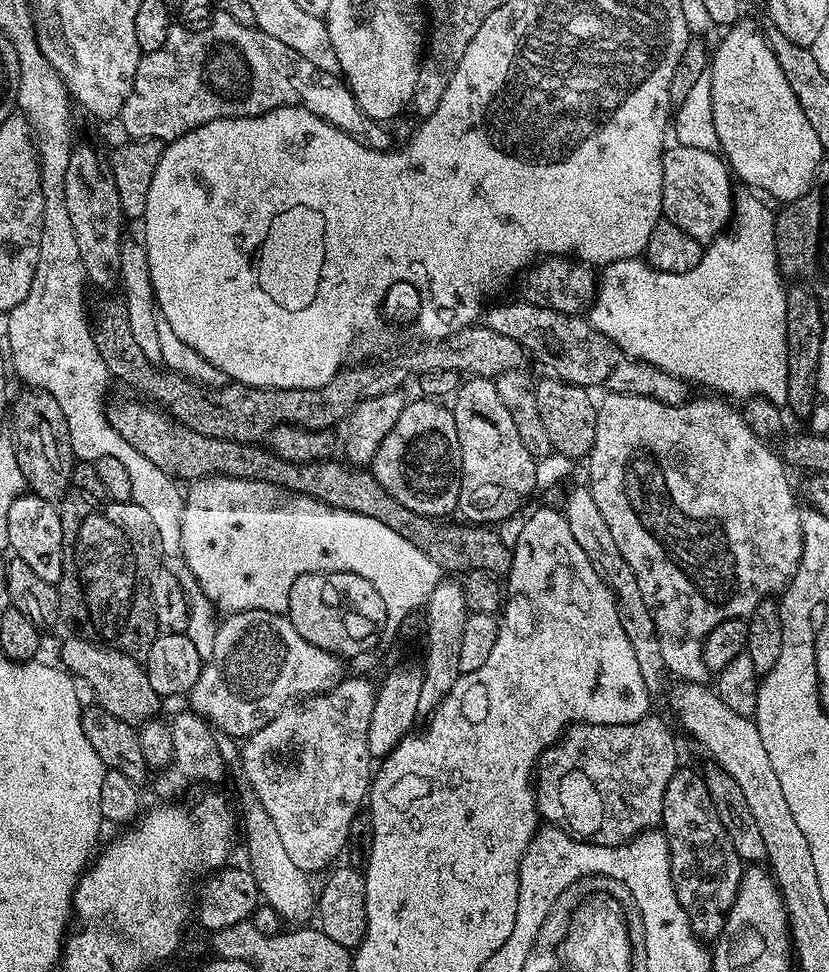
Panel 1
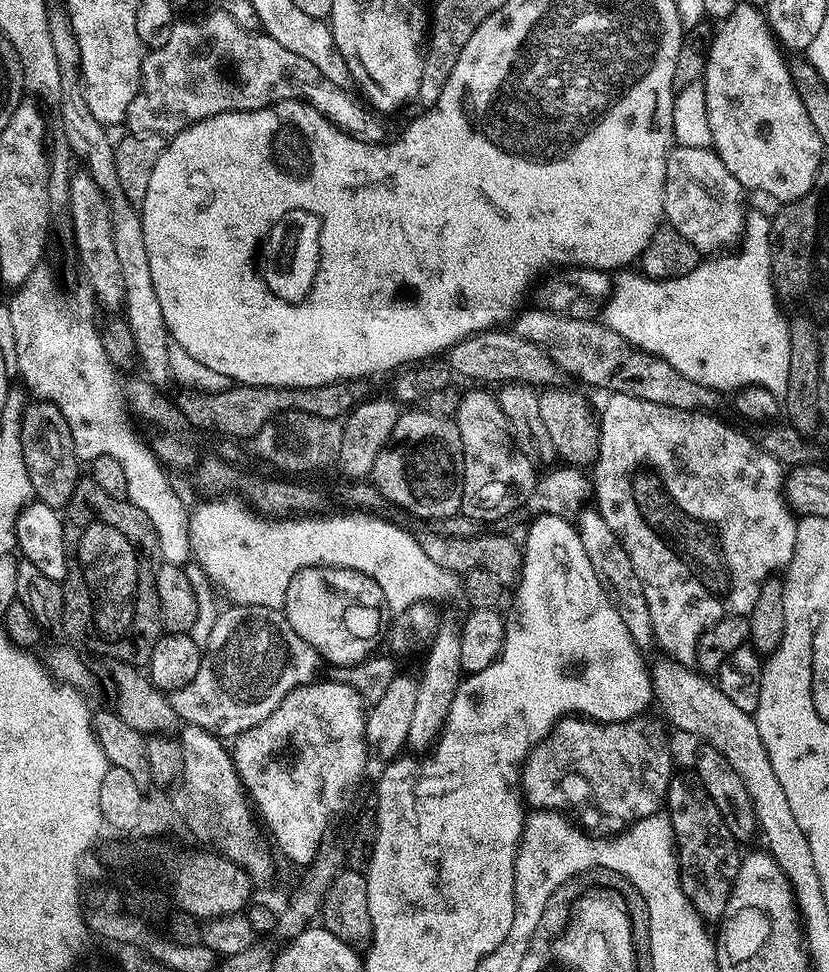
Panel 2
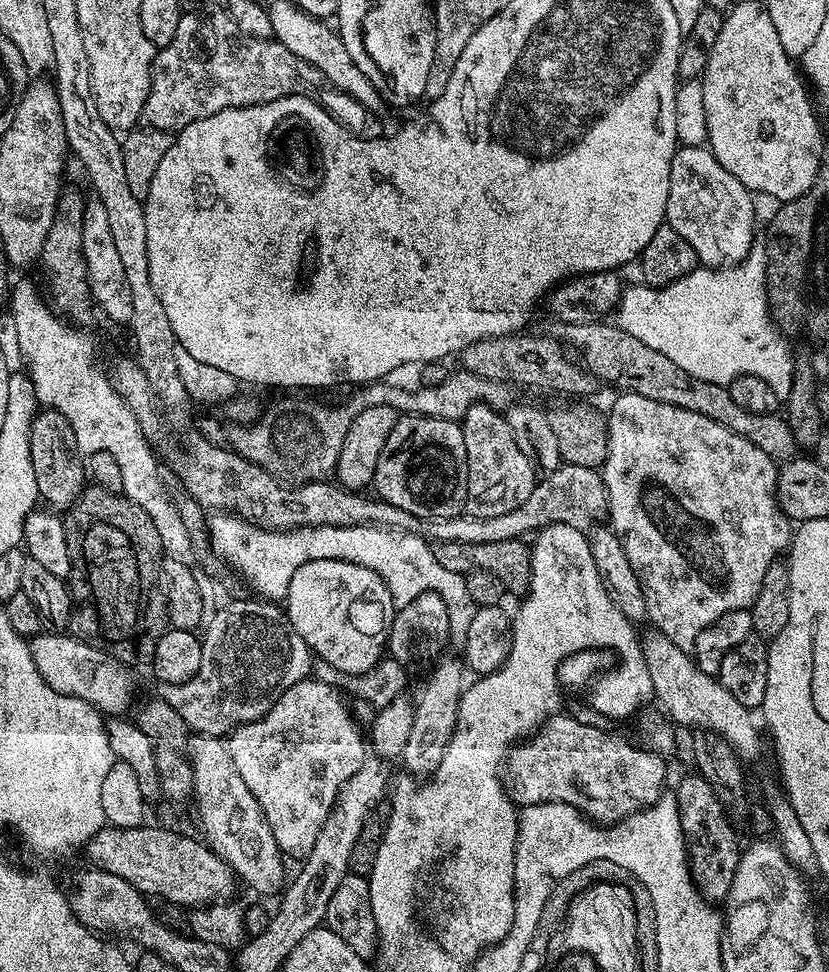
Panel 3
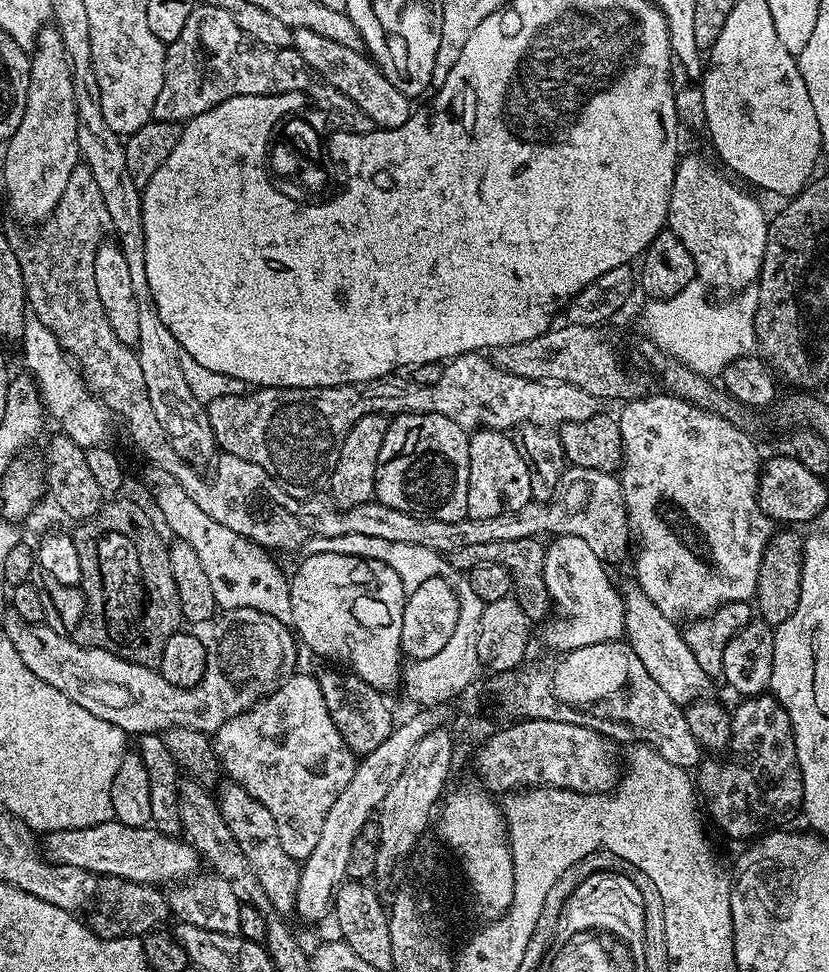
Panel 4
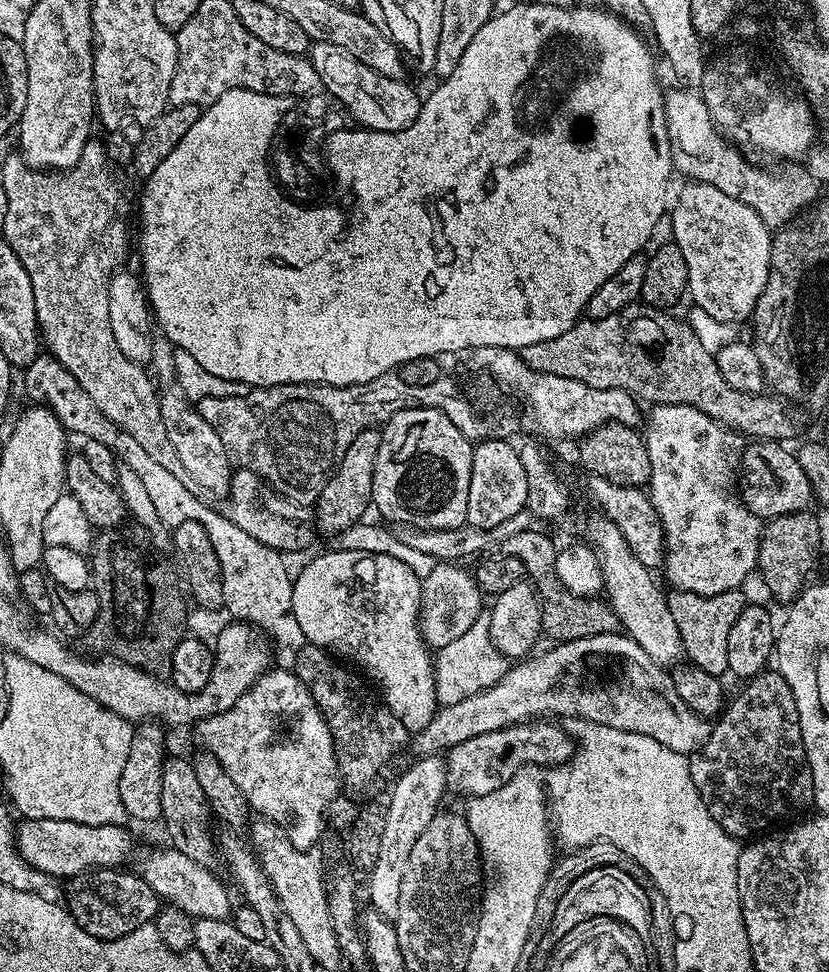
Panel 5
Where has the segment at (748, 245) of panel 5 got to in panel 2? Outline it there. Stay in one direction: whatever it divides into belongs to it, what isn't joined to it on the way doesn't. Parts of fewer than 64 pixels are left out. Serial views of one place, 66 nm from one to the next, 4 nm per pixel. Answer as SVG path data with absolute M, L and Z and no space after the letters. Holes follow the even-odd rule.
M676 146L669 151L666 158L664 220L671 228L678 230L682 238L689 240L701 254L715 253L739 241L746 215L746 207L740 201L740 195L742 189L739 182L734 174L730 174L730 170L726 170L712 148Z

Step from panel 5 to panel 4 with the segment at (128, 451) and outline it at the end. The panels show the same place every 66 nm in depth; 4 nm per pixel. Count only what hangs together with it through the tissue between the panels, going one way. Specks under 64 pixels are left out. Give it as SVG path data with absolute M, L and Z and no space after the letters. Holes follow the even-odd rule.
M156 465L146 468L144 482L152 490L152 498L172 536L186 541L196 550L202 568L212 585L217 607L221 611L252 608L268 612L279 620L289 621L292 617L290 606L290 580L272 560L267 549L252 540L215 522L187 496L176 478Z

